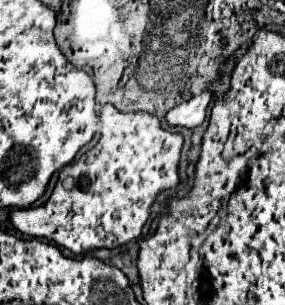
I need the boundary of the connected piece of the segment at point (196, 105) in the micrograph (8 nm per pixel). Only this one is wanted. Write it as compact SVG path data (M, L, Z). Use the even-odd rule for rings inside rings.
M202 92L182 104L178 104L176 108L172 108L168 114L166 114L166 122L170 126L180 126L180 128L196 128L204 122L204 116L206 116L206 108L208 108L208 102L212 100L212 94L210 92Z

